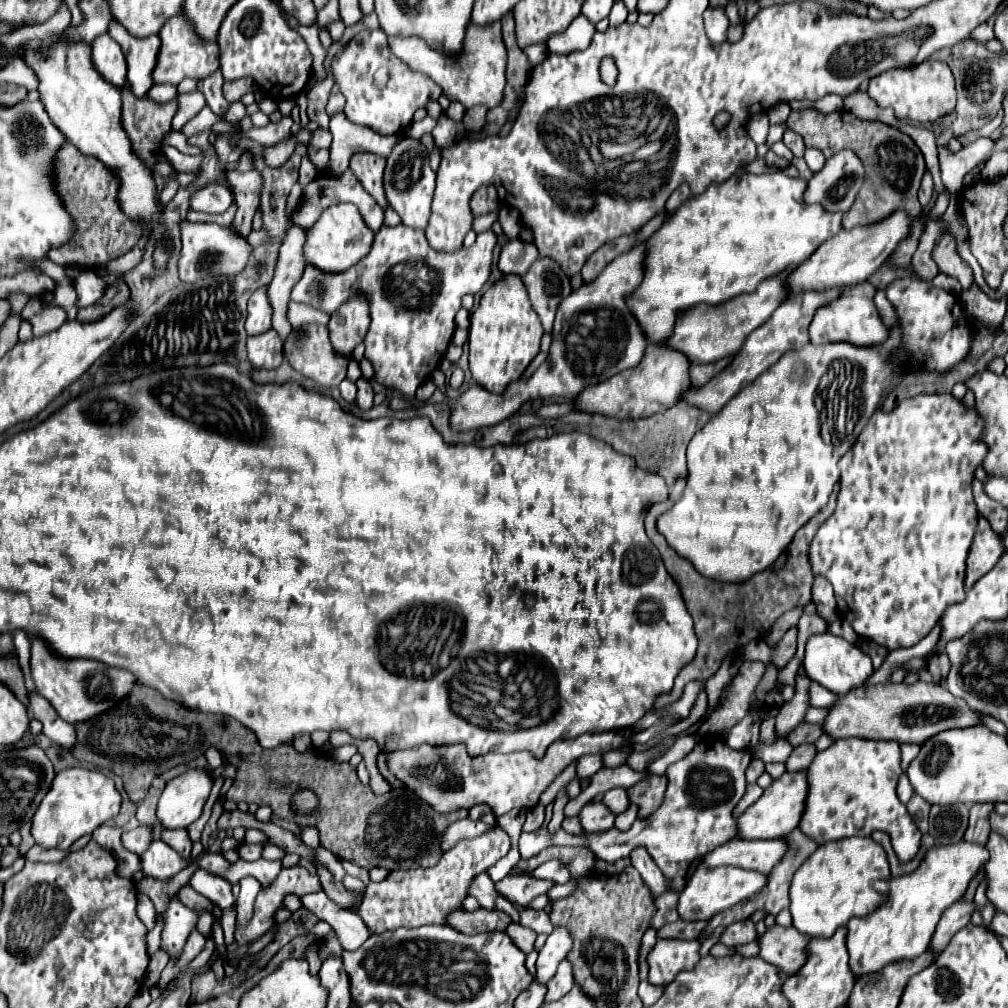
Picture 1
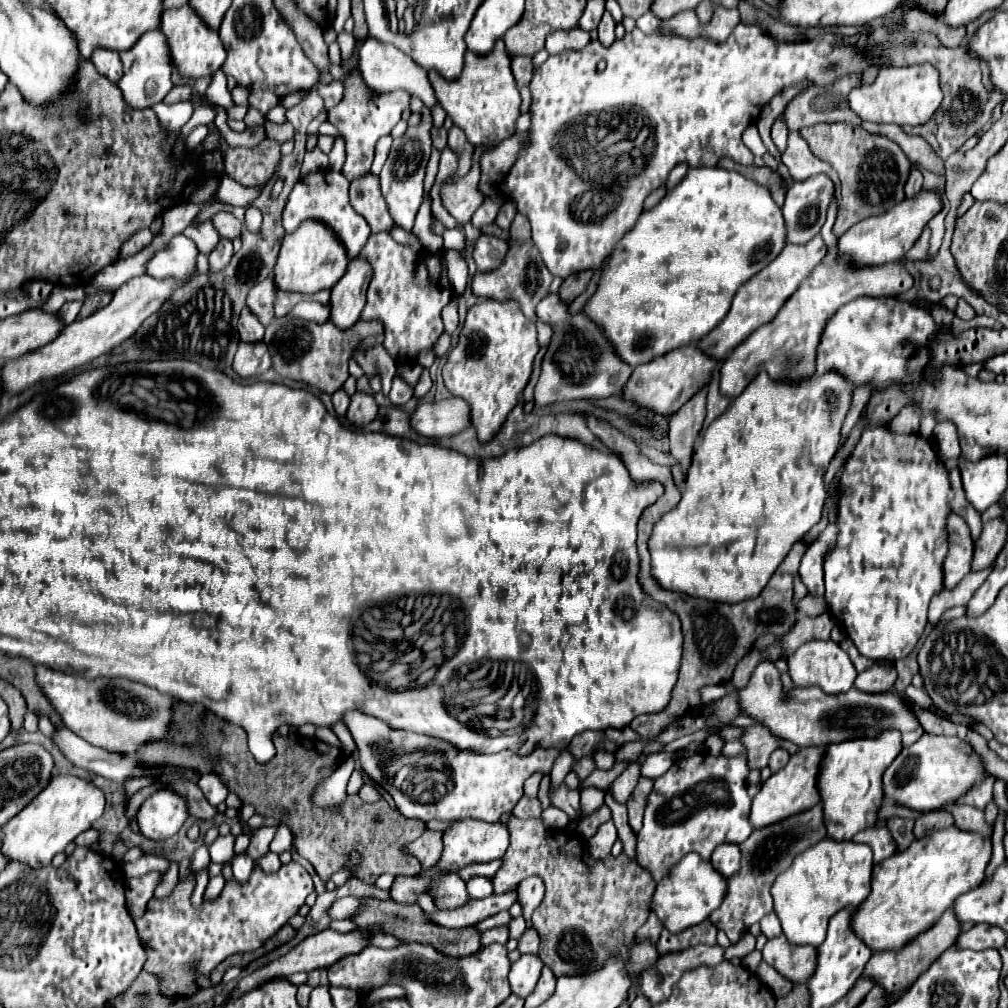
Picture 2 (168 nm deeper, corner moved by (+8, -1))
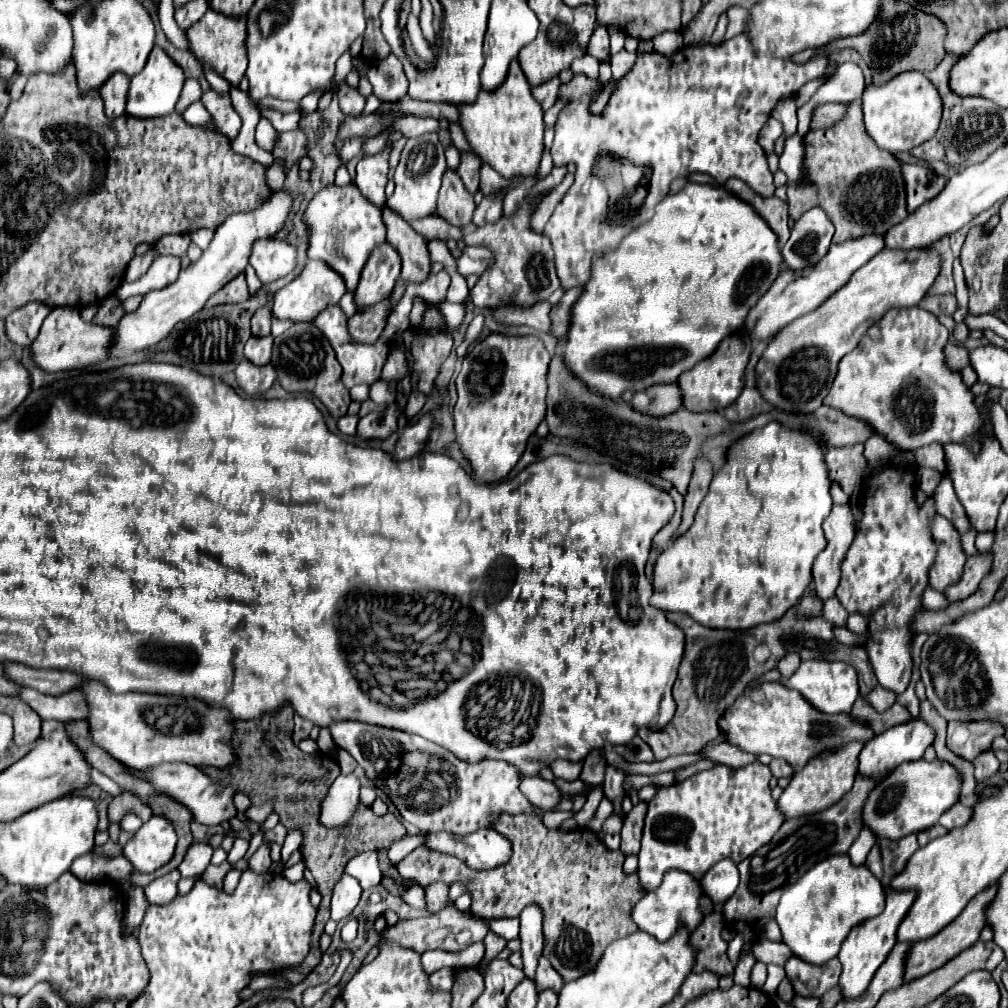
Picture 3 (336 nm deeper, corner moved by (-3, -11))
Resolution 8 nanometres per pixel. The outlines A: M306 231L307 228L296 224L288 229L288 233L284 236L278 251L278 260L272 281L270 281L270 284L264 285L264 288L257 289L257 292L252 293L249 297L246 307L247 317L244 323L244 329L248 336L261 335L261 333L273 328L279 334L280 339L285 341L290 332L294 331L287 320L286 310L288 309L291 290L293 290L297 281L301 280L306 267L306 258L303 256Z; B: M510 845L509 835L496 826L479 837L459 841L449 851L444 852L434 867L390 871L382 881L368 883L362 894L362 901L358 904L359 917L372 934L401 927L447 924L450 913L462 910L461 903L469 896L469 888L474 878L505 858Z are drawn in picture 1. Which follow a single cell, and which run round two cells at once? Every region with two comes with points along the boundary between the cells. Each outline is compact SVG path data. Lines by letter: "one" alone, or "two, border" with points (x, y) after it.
A: two, border (269, 284), (267, 295), (272, 310), (272, 327)
B: one

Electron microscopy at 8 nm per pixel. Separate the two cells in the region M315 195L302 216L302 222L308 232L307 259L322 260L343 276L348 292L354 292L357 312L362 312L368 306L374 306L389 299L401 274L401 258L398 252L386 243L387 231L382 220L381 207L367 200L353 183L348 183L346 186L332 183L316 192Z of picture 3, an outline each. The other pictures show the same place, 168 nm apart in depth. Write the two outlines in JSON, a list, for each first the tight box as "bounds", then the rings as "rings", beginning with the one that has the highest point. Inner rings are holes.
[{"bounds":[302,183,386,292],"rings":[[[353,183],[325,186],[307,205],[302,222],[308,232],[307,259],[322,260],[343,276],[348,292],[355,292],[362,268],[375,248],[386,242],[381,207],[375,206]]]},{"bounds":[354,242,401,312],"rings":[[[384,242],[380,244],[365,262],[358,285],[354,292],[357,312],[368,306],[389,299],[401,274],[401,258],[398,252]]]}]

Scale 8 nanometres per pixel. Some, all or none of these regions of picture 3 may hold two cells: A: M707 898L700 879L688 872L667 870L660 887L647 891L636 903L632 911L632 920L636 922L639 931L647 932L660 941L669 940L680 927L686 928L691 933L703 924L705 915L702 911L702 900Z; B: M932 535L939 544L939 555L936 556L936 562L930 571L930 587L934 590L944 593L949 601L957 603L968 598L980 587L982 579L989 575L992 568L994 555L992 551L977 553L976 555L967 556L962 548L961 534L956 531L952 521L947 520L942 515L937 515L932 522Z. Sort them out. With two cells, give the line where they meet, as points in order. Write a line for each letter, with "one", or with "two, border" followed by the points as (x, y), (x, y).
A: one
B: two, border (969, 557), (963, 566), (963, 572), (959, 581), (942, 592)

